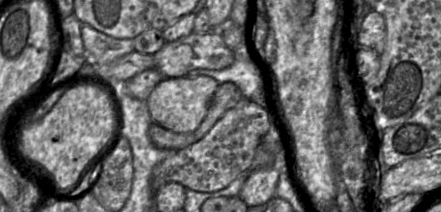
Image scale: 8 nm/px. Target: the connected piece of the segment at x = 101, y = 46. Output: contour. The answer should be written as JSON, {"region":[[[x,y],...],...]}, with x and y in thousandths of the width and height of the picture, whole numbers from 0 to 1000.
{"region":[[[202,113],[184,132],[188,208],[197,245],[197,288],[240,302],[306,241],[304,184],[265,184],[227,151]]]}

